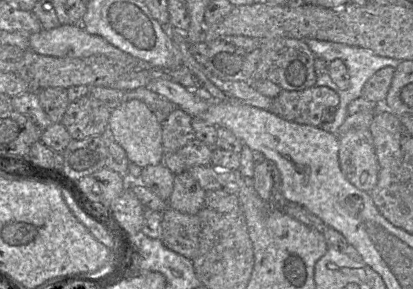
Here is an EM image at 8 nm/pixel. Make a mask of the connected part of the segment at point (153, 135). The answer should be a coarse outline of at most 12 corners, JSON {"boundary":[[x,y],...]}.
{"boundary":[[142,101],[111,110],[108,134],[140,168],[162,163],[162,124]]}

